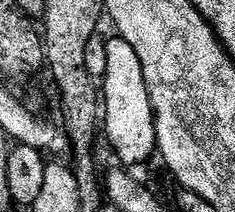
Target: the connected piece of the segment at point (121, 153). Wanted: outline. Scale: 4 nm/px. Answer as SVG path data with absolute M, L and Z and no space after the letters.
M118 36L106 40L106 76L102 83L102 108L104 111L104 136L123 167L133 168L148 161L156 154L157 128L150 104L149 90L142 76L141 60L134 48Z

